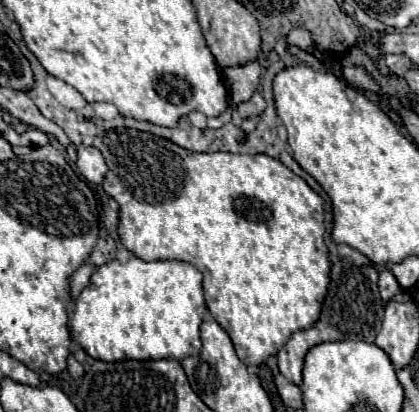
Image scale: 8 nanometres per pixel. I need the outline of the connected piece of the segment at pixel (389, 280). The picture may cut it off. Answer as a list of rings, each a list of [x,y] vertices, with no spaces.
[[[383,270],[379,274],[379,292],[381,292],[381,298],[385,304],[399,292],[399,284],[397,284],[395,276],[391,274],[391,270]]]

